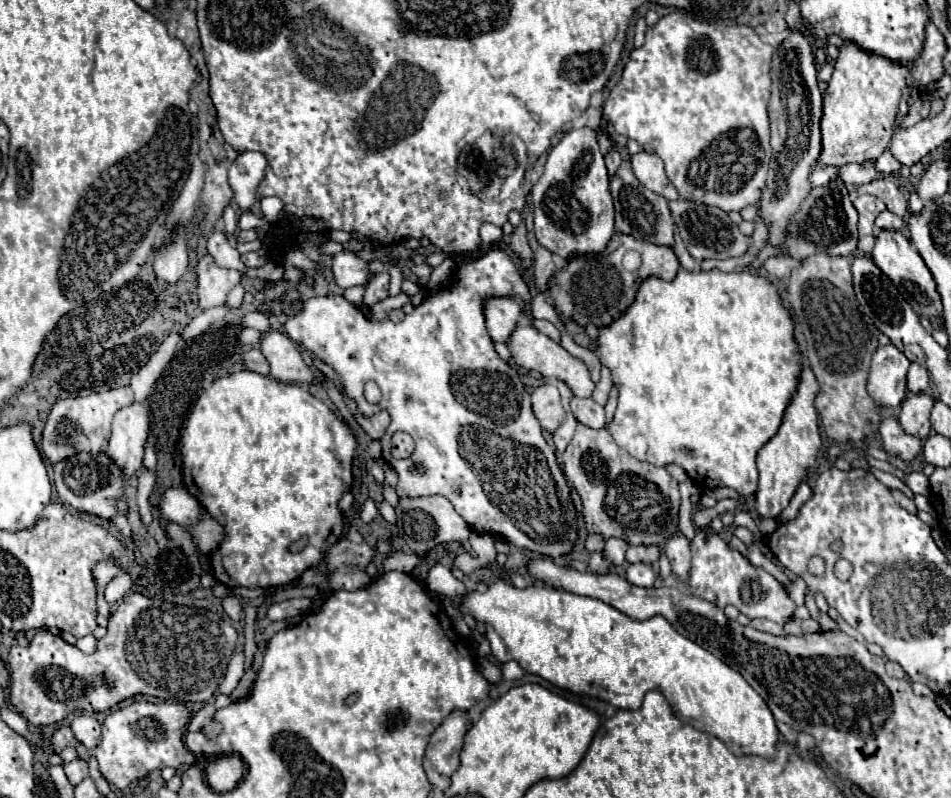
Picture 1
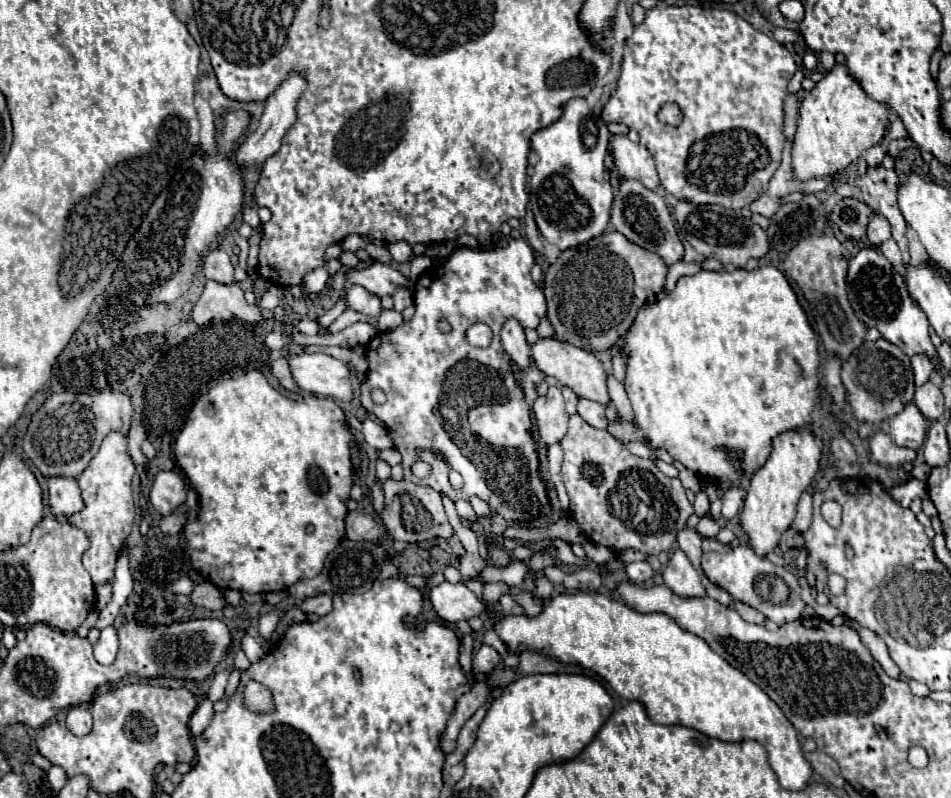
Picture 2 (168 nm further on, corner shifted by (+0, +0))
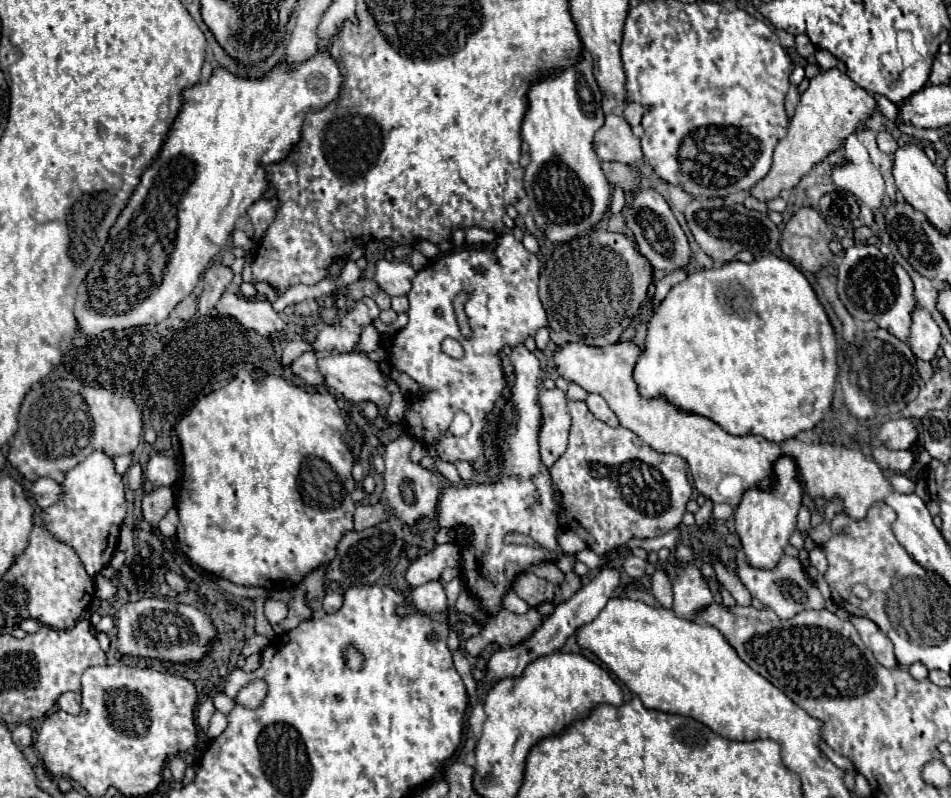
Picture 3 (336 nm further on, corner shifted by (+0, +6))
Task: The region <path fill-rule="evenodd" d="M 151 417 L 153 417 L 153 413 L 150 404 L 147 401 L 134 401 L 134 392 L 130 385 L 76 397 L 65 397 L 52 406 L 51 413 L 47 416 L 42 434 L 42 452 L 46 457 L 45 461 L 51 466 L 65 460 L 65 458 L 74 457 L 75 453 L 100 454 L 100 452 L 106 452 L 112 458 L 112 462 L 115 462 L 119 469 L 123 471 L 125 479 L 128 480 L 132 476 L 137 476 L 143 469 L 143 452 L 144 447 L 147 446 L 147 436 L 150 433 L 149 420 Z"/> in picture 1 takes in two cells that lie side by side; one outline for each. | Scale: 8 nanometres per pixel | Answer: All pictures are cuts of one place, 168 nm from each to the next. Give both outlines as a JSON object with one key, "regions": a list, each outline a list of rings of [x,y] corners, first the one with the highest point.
{"regions":[[[[130,385],[58,400],[47,416],[42,434],[42,452],[47,464],[51,466],[65,458],[74,457],[75,453],[79,452],[90,454],[106,452],[116,412],[123,407],[129,407],[133,401],[134,392]]],[[[133,401],[129,407],[117,411],[113,418],[106,453],[127,480],[143,469],[143,452],[150,433],[151,417],[153,413],[147,401]]]]}

